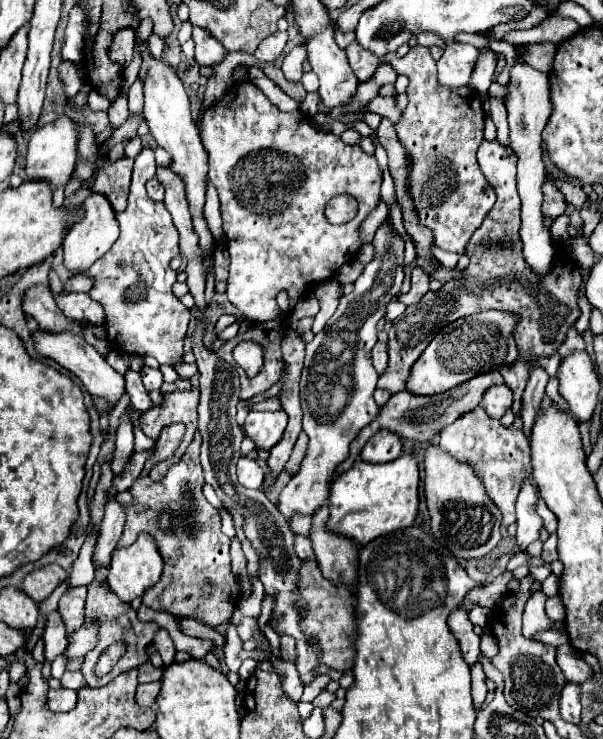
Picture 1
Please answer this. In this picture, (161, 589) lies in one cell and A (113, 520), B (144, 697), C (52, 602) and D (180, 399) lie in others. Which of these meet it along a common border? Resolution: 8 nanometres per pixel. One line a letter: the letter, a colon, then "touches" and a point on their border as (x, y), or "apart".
A: touches (123, 527)
B: apart
C: apart
D: touches (169, 425)

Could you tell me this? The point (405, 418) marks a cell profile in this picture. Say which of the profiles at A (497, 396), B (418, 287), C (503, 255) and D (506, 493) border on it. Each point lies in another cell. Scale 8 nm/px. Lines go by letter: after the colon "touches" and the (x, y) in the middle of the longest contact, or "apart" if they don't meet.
A: touches (487, 389)
B: apart
C: touches (399, 391)
D: touches (454, 420)

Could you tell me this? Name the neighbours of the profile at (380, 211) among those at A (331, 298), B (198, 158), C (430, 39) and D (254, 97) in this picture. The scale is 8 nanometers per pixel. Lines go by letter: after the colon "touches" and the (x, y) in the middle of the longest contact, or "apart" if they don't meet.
A: apart
B: apart
C: apart
D: touches (364, 218)

